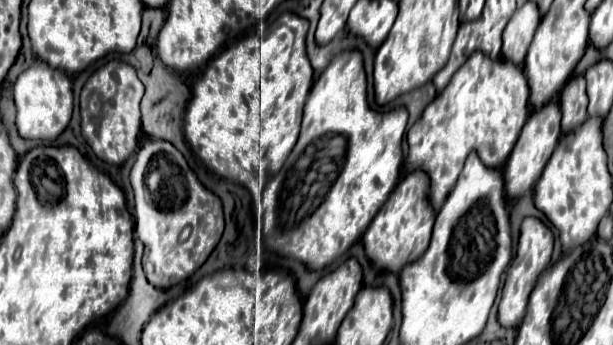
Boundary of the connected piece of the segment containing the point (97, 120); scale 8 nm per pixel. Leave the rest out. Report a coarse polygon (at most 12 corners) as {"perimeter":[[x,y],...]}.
{"perimeter":[[107,61],[81,91],[81,129],[99,159],[137,149],[145,87]]}

